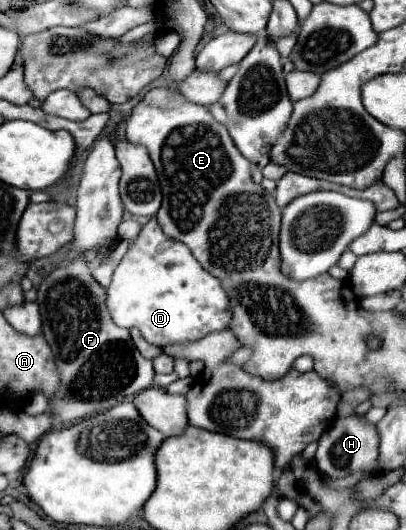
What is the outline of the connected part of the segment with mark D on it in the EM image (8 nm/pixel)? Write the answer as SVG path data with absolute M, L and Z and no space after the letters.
M152 217L122 257L106 289L106 307L112 321L124 329L140 329L144 339L164 347L196 341L230 327L232 309L220 281L200 267L184 243L168 239Z

